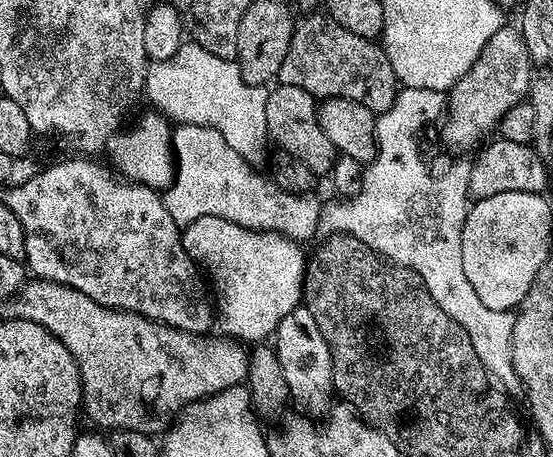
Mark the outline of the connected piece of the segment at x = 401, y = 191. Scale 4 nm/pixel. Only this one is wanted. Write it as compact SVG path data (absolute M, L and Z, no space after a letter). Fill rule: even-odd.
M400 87L393 98L393 106L376 115L377 154L374 160L362 169L357 191L350 198L339 198L336 204L322 205L319 213L319 232L349 234L365 242L365 246L373 249L382 259L421 274L433 302L437 302L441 310L449 312L451 317L463 327L465 334L469 334L473 350L477 350L477 358L481 358L488 376L494 378L500 385L508 386L507 384L511 383L514 385L517 380L511 354L514 315L511 312L489 310L489 306L485 306L485 302L477 298L469 278L465 278L465 266L461 266L461 230L465 226L469 207L468 165L455 164L448 170L447 176L434 176L427 169L426 162L419 157L419 135L422 134L423 127L433 123L435 119L438 121L444 115L446 106L447 96L437 90Z

